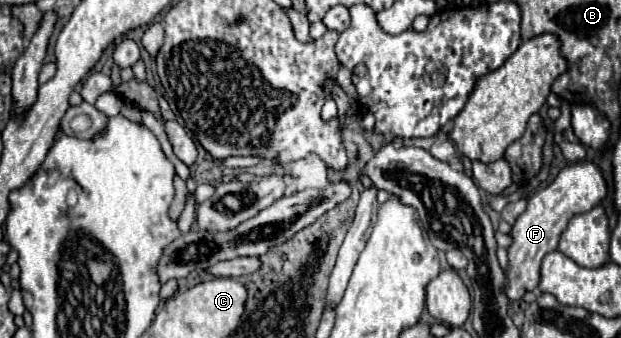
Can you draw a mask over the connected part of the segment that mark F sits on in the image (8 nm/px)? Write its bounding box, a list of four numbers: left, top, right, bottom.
[503,163,605,301]

